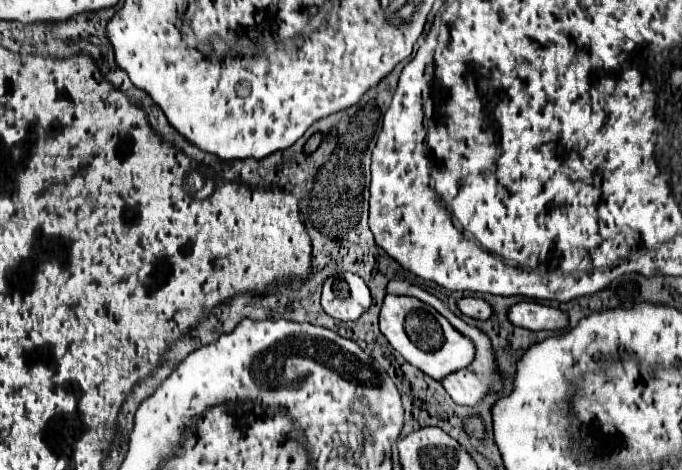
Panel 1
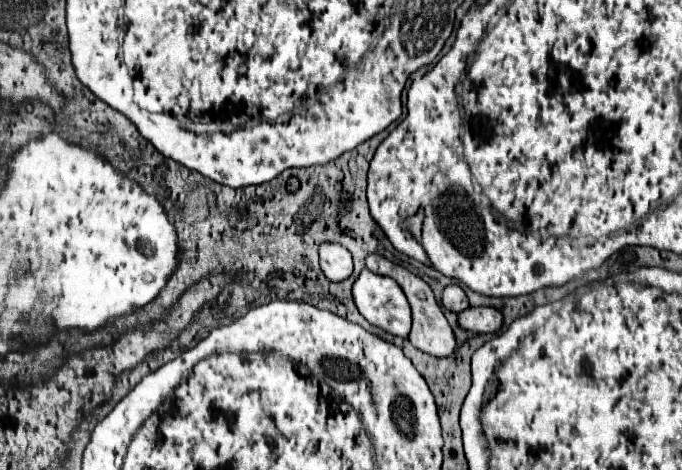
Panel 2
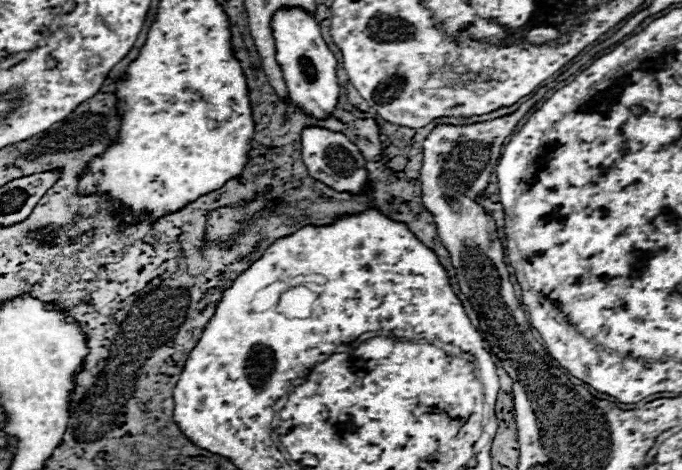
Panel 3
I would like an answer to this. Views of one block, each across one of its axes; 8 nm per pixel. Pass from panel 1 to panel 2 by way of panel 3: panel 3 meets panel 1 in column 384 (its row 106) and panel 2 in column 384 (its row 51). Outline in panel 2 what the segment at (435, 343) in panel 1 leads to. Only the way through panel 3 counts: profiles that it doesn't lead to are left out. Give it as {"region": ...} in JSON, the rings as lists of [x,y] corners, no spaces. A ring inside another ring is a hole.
{"region":[[[364,268],[360,272],[360,276],[356,278],[354,286],[352,286],[352,298],[356,302],[356,308],[358,312],[374,326],[394,334],[394,336],[402,336],[402,338],[408,338],[408,332],[410,332],[410,324],[412,324],[412,316],[410,316],[410,306],[408,306],[408,300],[402,292],[402,288],[388,276],[380,276],[380,274],[374,274],[370,272],[368,268]]]}

